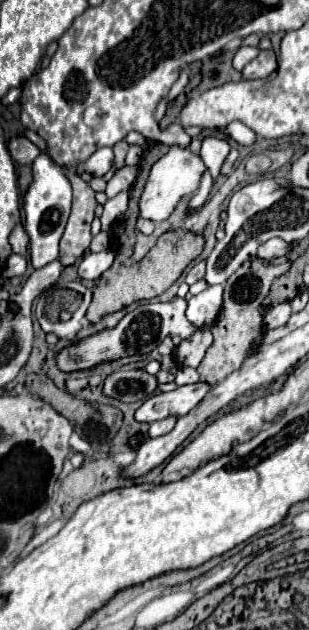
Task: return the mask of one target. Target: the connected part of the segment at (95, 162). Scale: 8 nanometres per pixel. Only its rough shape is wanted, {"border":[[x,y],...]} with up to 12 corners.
{"border":[[103,147],[81,167],[103,177],[113,165],[113,149]]}

